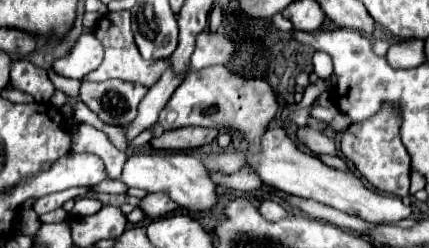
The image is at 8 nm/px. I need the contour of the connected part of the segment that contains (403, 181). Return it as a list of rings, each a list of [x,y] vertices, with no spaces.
[[[378,113],[376,117],[362,121],[360,125],[352,125],[342,135],[342,153],[356,165],[356,169],[380,191],[394,193],[398,197],[410,197],[410,155],[400,141],[400,117],[396,113]]]

